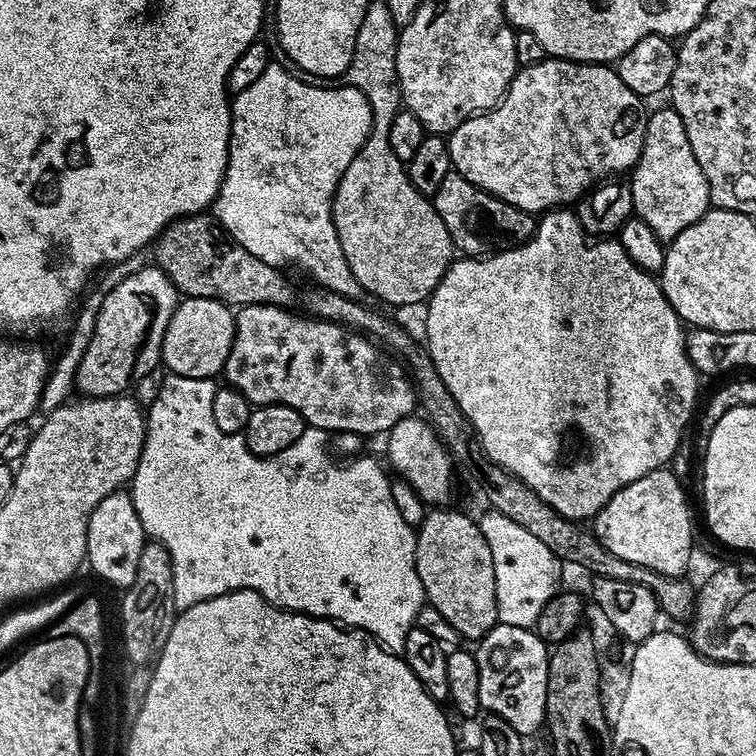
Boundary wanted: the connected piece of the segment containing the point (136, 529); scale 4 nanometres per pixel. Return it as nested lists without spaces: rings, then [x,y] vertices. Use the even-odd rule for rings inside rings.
[[[127,491],[112,492],[90,514],[88,519],[87,567],[92,567],[108,584],[126,590],[138,574],[138,558],[146,543],[144,527],[134,510],[134,502]]]

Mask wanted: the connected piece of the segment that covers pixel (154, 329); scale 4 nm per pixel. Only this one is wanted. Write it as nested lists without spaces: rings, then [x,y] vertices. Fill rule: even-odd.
[[[145,266],[137,273],[130,274],[119,282],[112,290],[104,293],[104,301],[97,312],[93,337],[90,338],[89,349],[78,366],[75,378],[75,391],[81,397],[118,396],[129,391],[128,383],[135,376],[148,376],[161,363],[160,351],[162,338],[166,334],[166,326],[170,326],[170,318],[178,303],[178,291],[168,280],[167,274],[157,266]]]

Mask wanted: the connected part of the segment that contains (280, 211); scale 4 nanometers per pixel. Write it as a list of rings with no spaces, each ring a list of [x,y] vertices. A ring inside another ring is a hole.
[[[270,62],[251,86],[231,97],[232,137],[224,181],[214,201],[214,219],[263,262],[275,266],[297,264],[316,279],[317,285],[334,292],[356,294],[361,286],[346,262],[346,254],[342,254],[342,242],[338,242],[332,217],[332,199],[342,174],[346,174],[346,166],[354,162],[372,132],[372,111],[370,102],[357,88],[343,87],[319,88],[307,84],[282,65]]]

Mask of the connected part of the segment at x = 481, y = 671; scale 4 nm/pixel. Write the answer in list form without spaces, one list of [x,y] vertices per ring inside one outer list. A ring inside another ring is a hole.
[[[497,623],[474,648],[478,662],[478,698],[485,713],[500,716],[523,738],[545,727],[549,645],[532,628]]]

